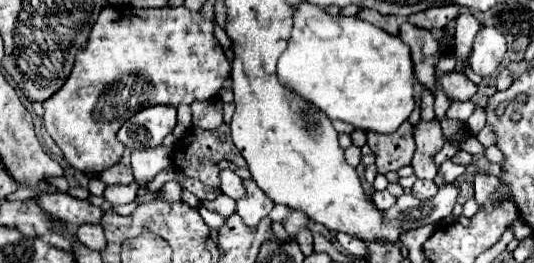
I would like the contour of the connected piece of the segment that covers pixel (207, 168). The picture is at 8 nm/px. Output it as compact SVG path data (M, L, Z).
M234 103L223 104L224 123L221 127L213 129L213 131L205 131L201 127L193 127L189 129L179 141L177 145L173 147L173 165L179 167L187 177L193 177L193 179L199 179L201 183L205 185L213 185L213 187L219 187L219 161L224 159L230 159L233 165L237 165L240 168L247 168L247 163L241 153L237 151L237 147L233 145L233 139L231 139L231 131L229 131L229 124L235 112Z

